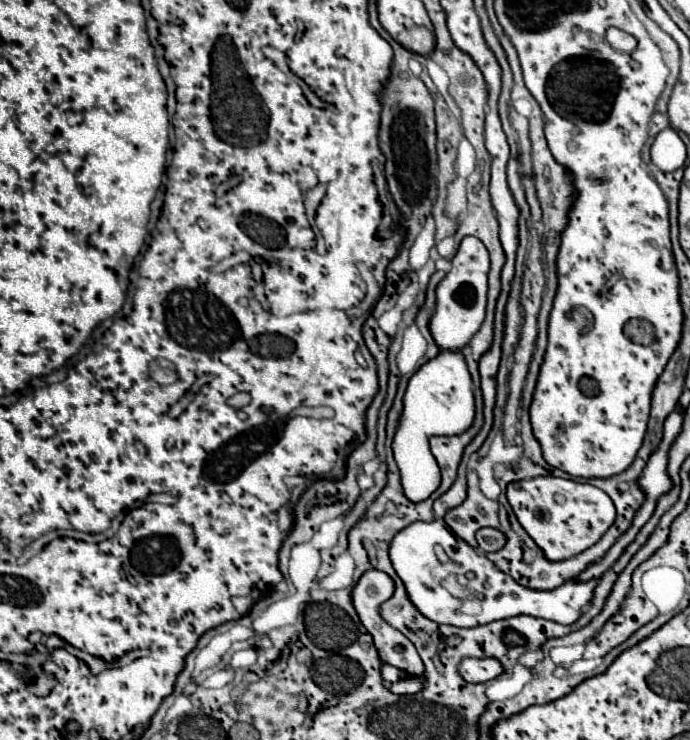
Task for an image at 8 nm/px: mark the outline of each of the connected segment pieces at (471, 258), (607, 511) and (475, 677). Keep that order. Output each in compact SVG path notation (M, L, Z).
M465 236L455 258L451 260L451 266L453 268L447 272L447 276L437 284L435 316L429 320L429 332L439 348L439 354L425 362L411 376L403 396L399 426L393 436L393 456L399 466L405 496L411 502L429 498L441 482L441 470L430 451L429 438L461 434L473 424L475 418L475 398L471 388L473 382L461 350L469 344L485 320L489 252L479 238Z
M537 476L519 480L507 486L505 496L521 526L543 548L549 560L565 560L587 550L605 534L615 518L615 506L603 490L569 478Z
M469 658L469 682L487 682L503 674L503 666L497 658Z

